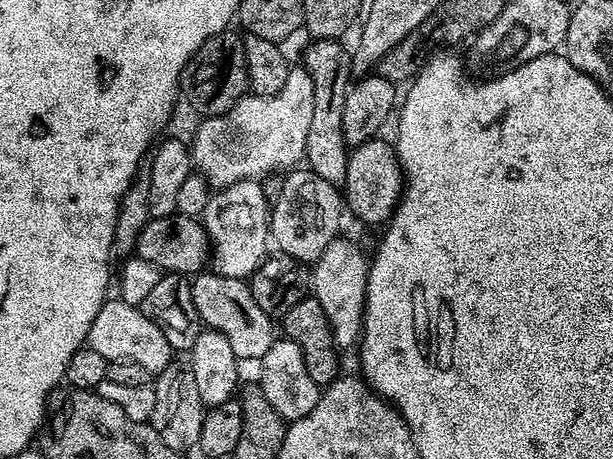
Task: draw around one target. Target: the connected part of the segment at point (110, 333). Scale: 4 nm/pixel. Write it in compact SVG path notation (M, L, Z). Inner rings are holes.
M118 297L111 298L104 302L97 317L93 317L93 325L87 334L87 343L108 361L117 359L137 361L137 365L145 365L145 369L152 373L164 371L172 366L173 352L169 341L165 341L163 330L149 316L144 315L139 307L124 303Z

